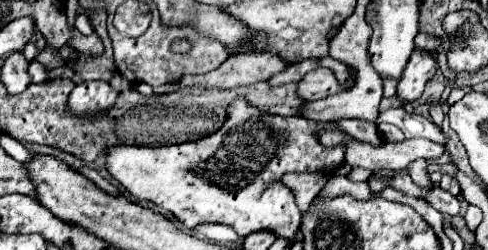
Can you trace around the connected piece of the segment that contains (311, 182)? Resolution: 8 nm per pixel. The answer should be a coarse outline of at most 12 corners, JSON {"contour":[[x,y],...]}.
{"contour":[[285,175],[305,213],[329,175]]}

